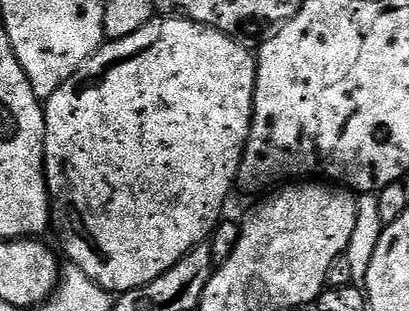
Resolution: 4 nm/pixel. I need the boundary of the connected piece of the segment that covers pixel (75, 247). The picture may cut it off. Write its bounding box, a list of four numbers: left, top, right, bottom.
[43,18,255,294]

